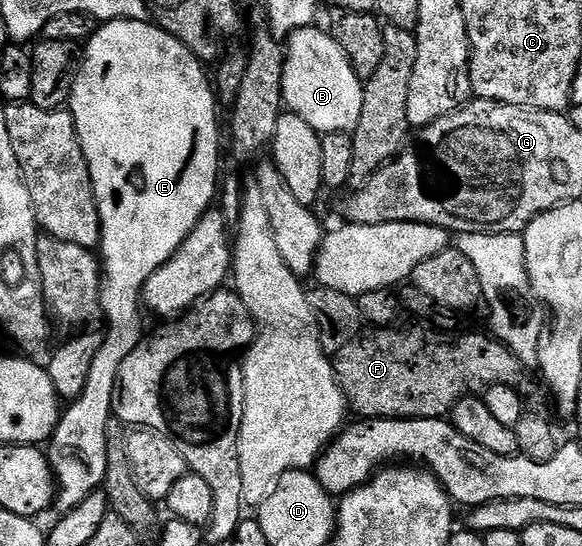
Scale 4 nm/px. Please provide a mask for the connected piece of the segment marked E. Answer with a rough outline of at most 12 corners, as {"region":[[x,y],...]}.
{"region":[[154,21],[86,43],[107,335],[45,446],[57,506],[105,480],[143,286],[217,198],[199,57]]}

